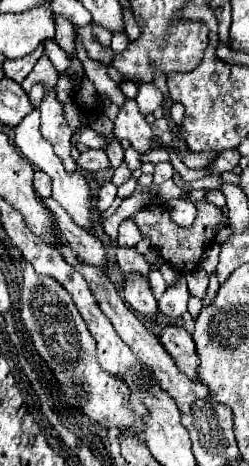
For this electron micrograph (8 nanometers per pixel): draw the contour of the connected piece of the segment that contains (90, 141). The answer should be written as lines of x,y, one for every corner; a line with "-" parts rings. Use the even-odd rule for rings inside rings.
83,126
79,132
73,134
73,140
79,144
85,144
87,148
99,148
99,150
107,150
107,140
105,136
93,132
89,126

